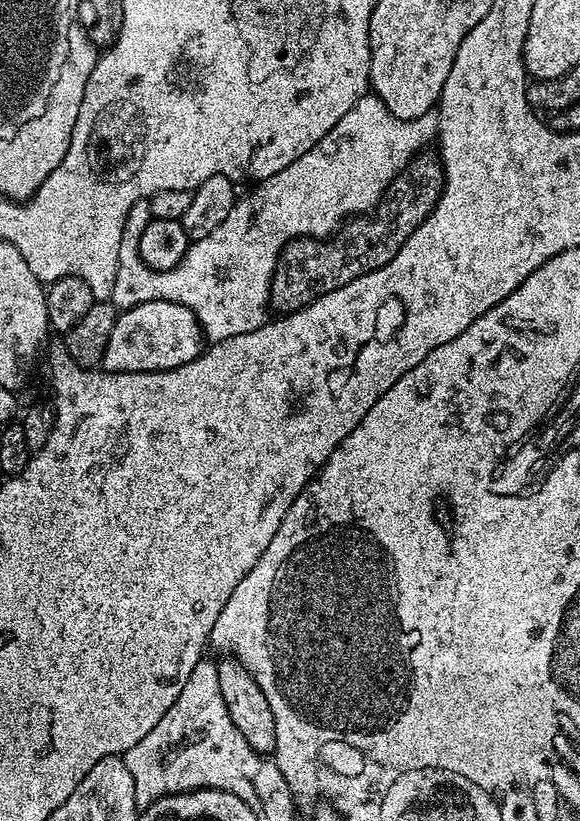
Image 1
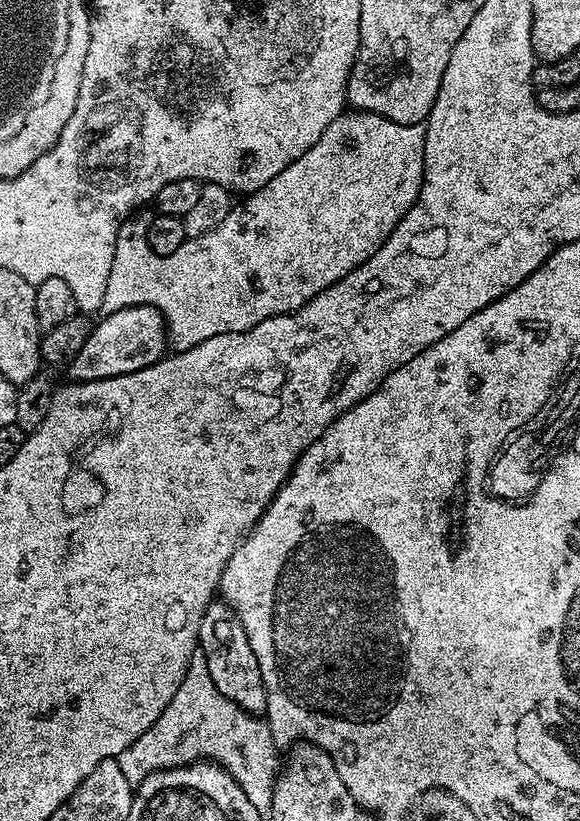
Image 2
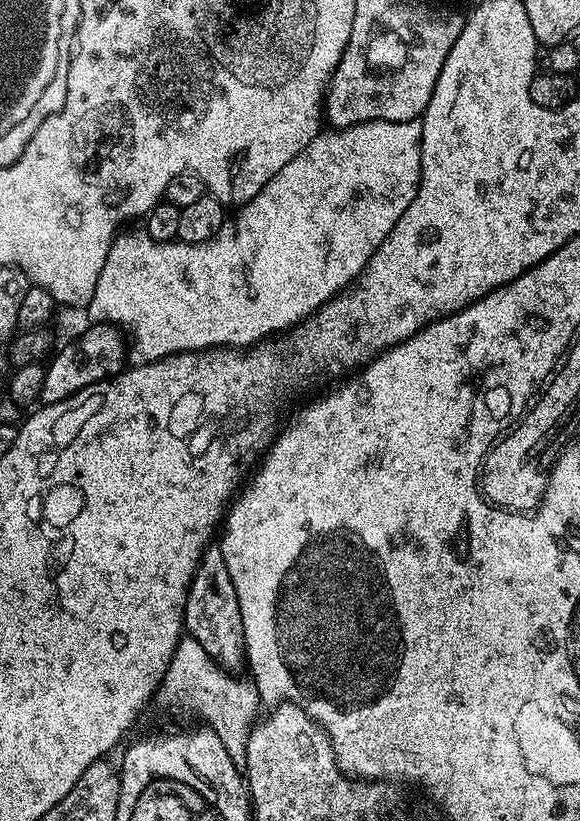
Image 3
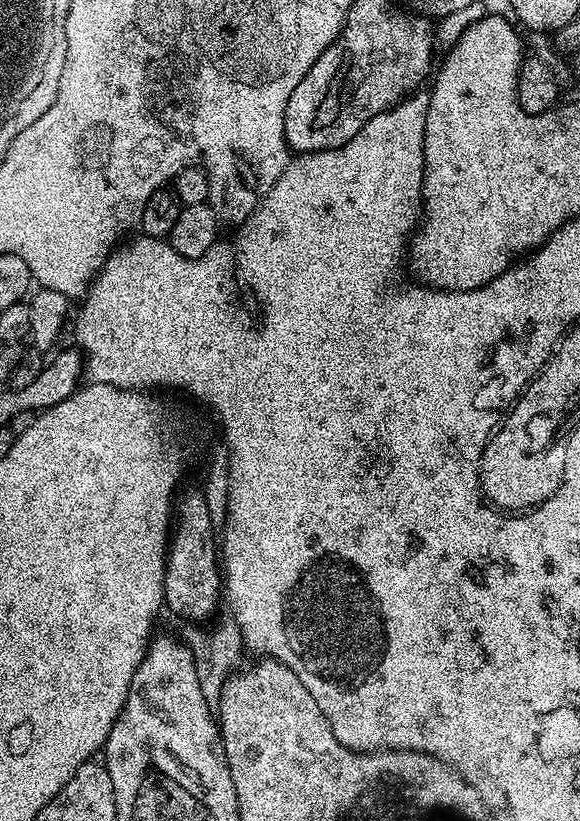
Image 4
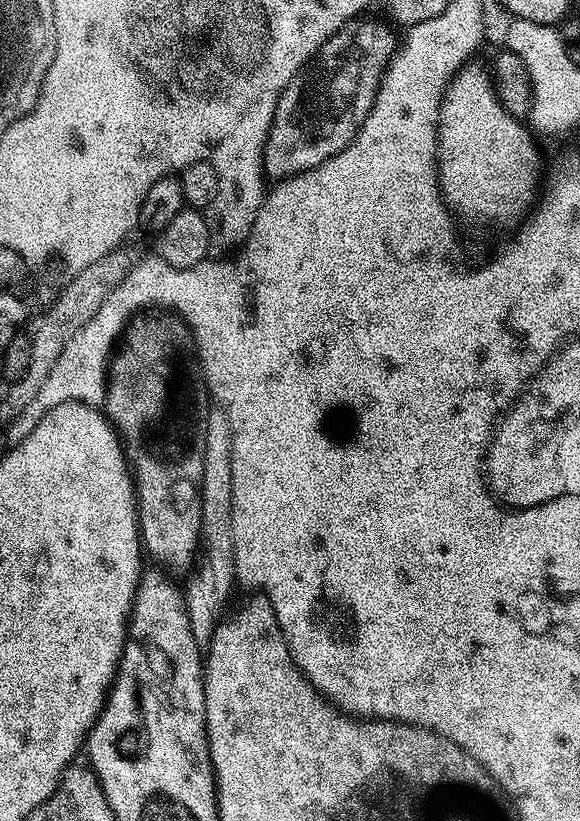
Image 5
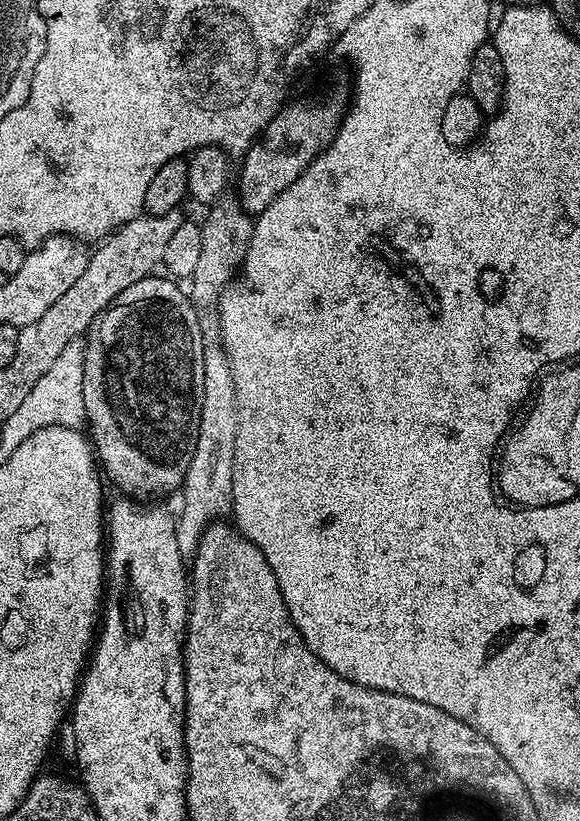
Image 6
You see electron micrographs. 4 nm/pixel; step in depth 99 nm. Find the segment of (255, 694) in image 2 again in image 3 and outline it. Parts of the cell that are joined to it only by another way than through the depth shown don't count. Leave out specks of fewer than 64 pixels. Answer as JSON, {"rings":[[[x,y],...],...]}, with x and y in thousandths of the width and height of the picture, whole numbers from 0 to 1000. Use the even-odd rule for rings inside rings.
{"rings":[[[362,665],[352,671],[338,698],[331,700],[317,739],[317,770],[338,780],[341,787],[348,787],[348,792],[355,792],[355,797],[362,797],[362,801],[369,801],[381,814],[407,816],[412,809],[416,812],[422,808],[417,743],[378,665]]]}

